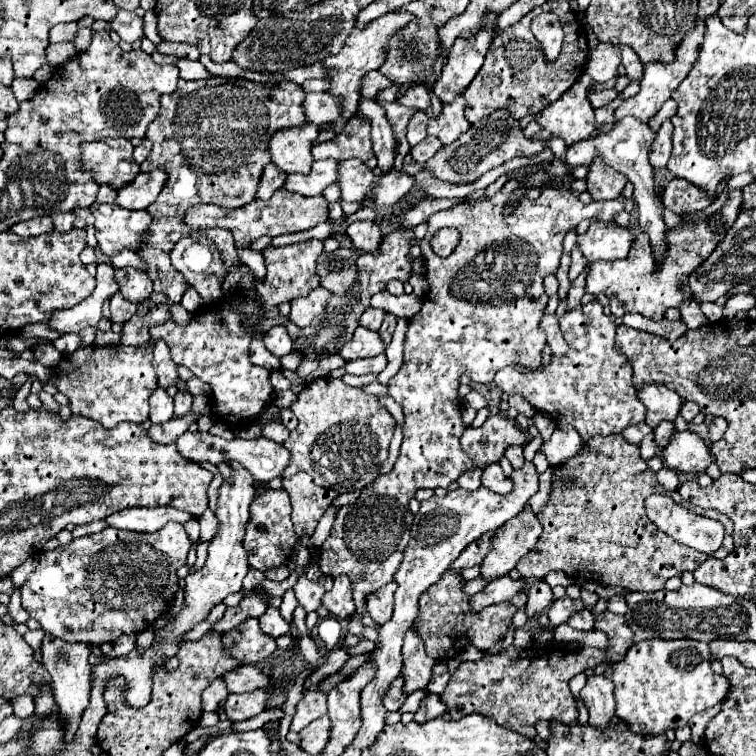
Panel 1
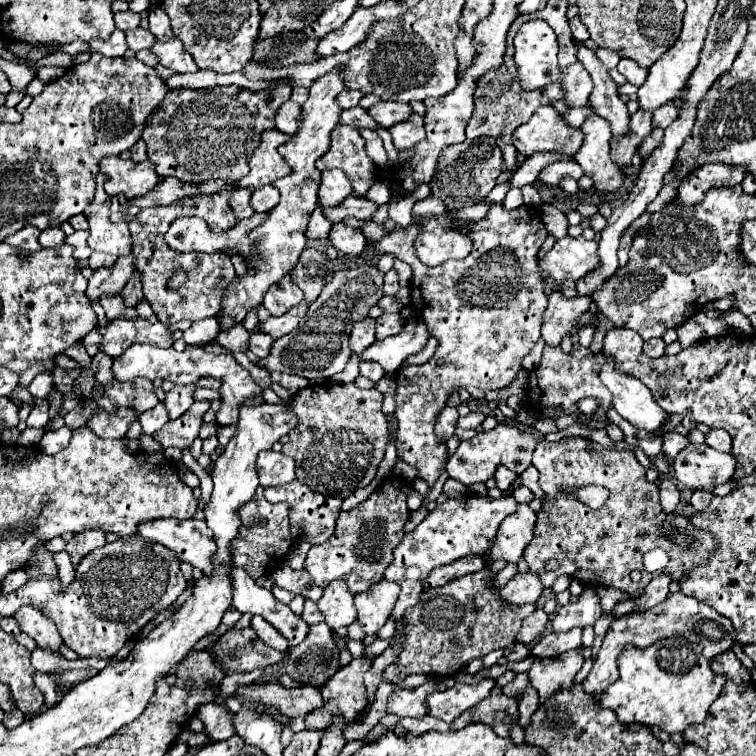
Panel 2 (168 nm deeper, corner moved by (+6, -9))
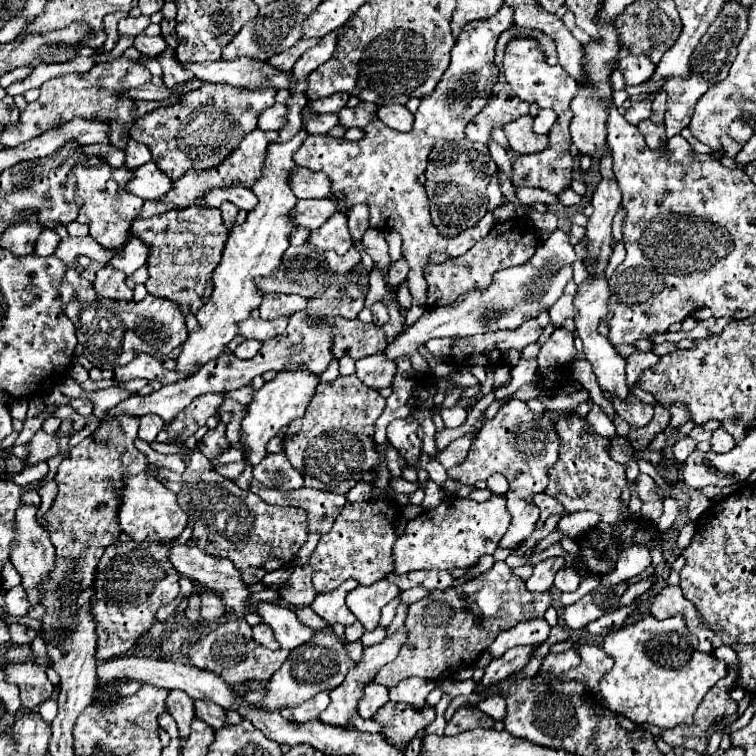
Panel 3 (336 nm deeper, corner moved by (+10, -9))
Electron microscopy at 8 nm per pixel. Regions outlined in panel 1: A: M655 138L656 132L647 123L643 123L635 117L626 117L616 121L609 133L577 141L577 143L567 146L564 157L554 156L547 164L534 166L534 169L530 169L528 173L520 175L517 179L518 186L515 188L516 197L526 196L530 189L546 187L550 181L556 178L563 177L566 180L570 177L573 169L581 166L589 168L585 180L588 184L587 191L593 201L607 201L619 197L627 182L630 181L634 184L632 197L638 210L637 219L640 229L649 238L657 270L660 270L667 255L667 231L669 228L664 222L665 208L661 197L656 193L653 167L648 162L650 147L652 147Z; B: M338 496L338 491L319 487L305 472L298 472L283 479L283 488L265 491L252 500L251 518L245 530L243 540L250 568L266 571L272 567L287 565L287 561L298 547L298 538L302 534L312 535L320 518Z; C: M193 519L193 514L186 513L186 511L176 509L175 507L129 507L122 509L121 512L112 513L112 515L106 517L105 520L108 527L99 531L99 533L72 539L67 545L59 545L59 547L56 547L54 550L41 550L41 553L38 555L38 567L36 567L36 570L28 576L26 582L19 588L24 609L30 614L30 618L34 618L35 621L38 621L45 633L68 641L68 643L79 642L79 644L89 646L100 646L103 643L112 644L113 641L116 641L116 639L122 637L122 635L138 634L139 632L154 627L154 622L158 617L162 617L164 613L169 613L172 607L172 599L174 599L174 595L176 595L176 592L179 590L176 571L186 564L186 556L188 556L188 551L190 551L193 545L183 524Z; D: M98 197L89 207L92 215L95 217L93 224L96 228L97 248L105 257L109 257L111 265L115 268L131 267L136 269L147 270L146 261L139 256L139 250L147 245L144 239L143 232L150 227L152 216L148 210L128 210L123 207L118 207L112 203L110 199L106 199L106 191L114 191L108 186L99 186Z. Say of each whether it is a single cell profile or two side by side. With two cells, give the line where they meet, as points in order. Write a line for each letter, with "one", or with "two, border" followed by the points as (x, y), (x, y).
A: two, border (589, 167), (589, 164), (598, 157), (609, 166), (621, 172), (629, 180)
B: two, border (283, 487), (289, 496), (291, 523), (293, 529), (299, 535)
C: two, border (182, 524), (168, 521), (154, 532), (108, 527)
D: two, border (138, 252), (129, 248), (123, 248), (110, 258)

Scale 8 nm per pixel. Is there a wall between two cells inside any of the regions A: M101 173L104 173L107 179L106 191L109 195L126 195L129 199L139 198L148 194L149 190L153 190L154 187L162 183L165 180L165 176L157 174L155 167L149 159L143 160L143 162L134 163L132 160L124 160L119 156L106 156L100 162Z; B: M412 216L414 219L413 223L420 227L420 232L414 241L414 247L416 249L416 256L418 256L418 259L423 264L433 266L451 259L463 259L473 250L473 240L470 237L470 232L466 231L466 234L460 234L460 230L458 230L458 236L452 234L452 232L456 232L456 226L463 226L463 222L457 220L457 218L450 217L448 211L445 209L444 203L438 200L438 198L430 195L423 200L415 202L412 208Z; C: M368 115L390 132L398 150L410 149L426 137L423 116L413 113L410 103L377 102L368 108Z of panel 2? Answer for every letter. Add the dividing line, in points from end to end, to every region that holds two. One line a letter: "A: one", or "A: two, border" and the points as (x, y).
A: one
B: one
C: two, border (412, 112), (402, 121), (398, 121), (386, 128)

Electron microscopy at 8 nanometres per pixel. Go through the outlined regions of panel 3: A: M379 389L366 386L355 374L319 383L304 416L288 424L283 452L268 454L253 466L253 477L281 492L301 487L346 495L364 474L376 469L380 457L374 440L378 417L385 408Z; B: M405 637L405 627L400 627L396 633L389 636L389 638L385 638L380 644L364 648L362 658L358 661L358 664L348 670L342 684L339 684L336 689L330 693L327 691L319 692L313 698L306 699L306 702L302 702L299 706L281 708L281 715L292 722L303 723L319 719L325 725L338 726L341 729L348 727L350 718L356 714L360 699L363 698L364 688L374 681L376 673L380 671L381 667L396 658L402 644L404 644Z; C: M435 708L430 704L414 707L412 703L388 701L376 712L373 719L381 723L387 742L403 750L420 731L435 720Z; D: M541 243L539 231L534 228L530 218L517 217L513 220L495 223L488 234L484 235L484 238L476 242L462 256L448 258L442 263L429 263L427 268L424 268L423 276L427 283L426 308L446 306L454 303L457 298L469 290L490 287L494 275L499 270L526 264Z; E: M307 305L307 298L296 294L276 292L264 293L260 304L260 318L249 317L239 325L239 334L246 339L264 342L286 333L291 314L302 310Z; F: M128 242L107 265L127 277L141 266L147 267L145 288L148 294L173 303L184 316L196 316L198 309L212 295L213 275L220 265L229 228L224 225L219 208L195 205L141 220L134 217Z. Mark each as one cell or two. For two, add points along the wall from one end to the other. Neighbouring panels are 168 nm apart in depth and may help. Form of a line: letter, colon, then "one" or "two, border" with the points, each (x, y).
A: two, border (283, 451), (287, 460), (302, 476), (303, 486)
B: two, border (329, 693), (329, 703), (318, 715), (319, 718)
C: one
D: one
E: two, border (288, 317), (282, 315), (271, 319), (260, 318)
F: two, border (131, 237), (137, 237), (147, 248), (148, 255), (145, 265)

